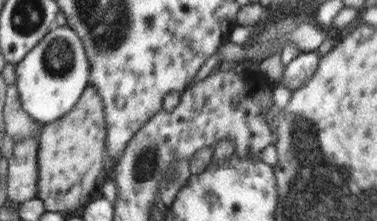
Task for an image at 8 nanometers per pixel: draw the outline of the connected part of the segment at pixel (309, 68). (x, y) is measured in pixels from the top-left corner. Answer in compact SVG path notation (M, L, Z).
M317 50L300 52L284 66L281 79L279 83L273 82L273 88L282 84L294 91L303 86L315 72L319 59Z

